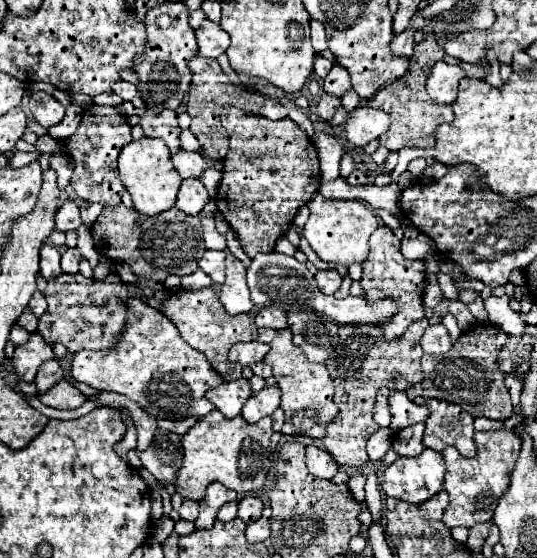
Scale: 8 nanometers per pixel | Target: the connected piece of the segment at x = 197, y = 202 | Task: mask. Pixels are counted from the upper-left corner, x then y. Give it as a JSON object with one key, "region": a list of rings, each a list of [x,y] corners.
{"region":[[[188,178],[188,180],[182,180],[182,186],[178,190],[176,208],[186,214],[198,214],[210,200],[212,196],[208,194],[208,190],[202,186],[200,180]]]}

